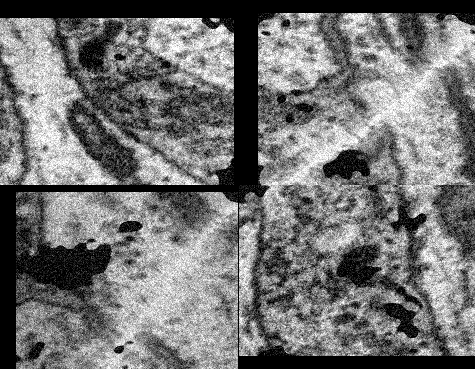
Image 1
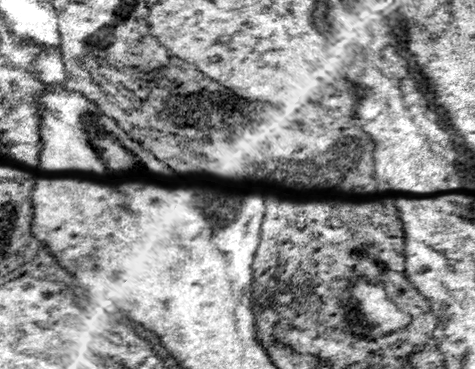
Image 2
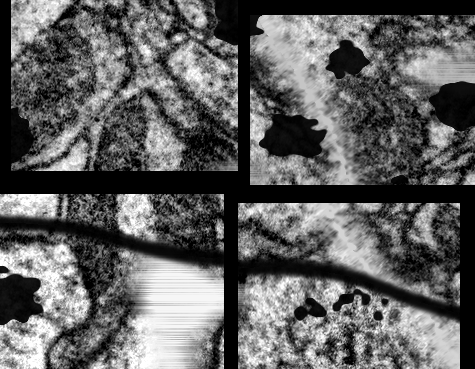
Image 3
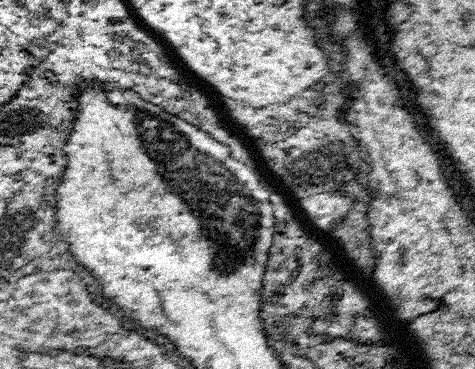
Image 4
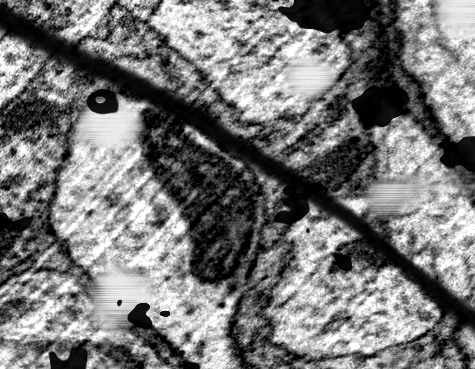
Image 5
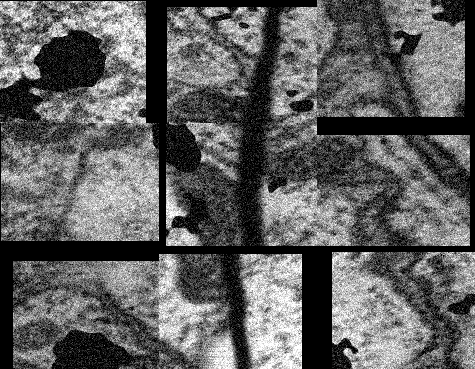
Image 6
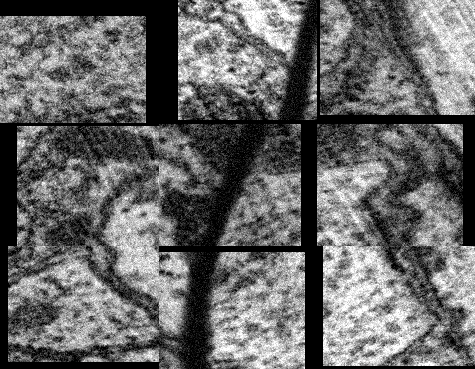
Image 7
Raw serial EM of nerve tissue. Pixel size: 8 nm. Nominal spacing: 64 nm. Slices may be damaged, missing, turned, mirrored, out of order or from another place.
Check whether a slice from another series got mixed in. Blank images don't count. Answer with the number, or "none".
3

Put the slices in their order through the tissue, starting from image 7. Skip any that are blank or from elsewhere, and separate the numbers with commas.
7, 6, 5, 4, 2, 1

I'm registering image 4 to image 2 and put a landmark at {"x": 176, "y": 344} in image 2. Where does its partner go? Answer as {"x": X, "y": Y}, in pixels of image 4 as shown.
{"x": 185, "y": 349}

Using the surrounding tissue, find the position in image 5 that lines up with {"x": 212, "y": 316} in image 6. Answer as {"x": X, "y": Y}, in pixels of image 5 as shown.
{"x": 215, "y": 298}

